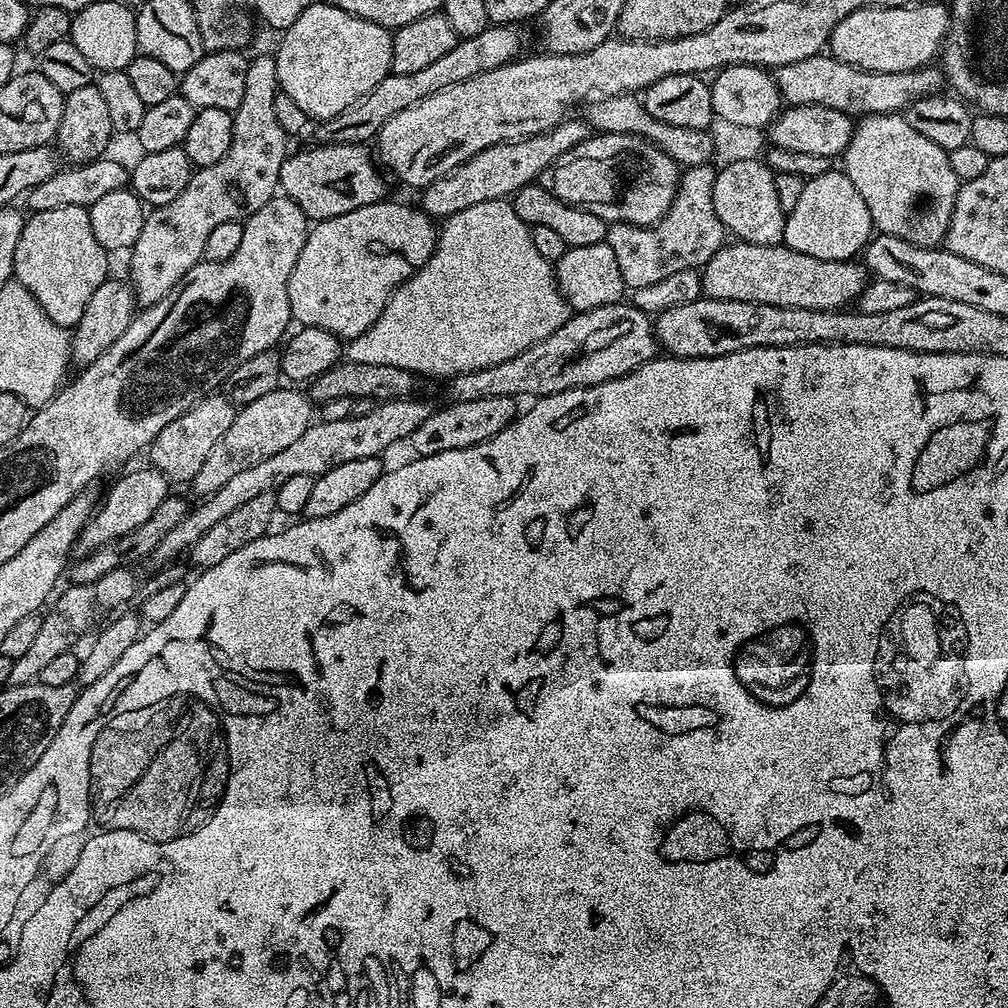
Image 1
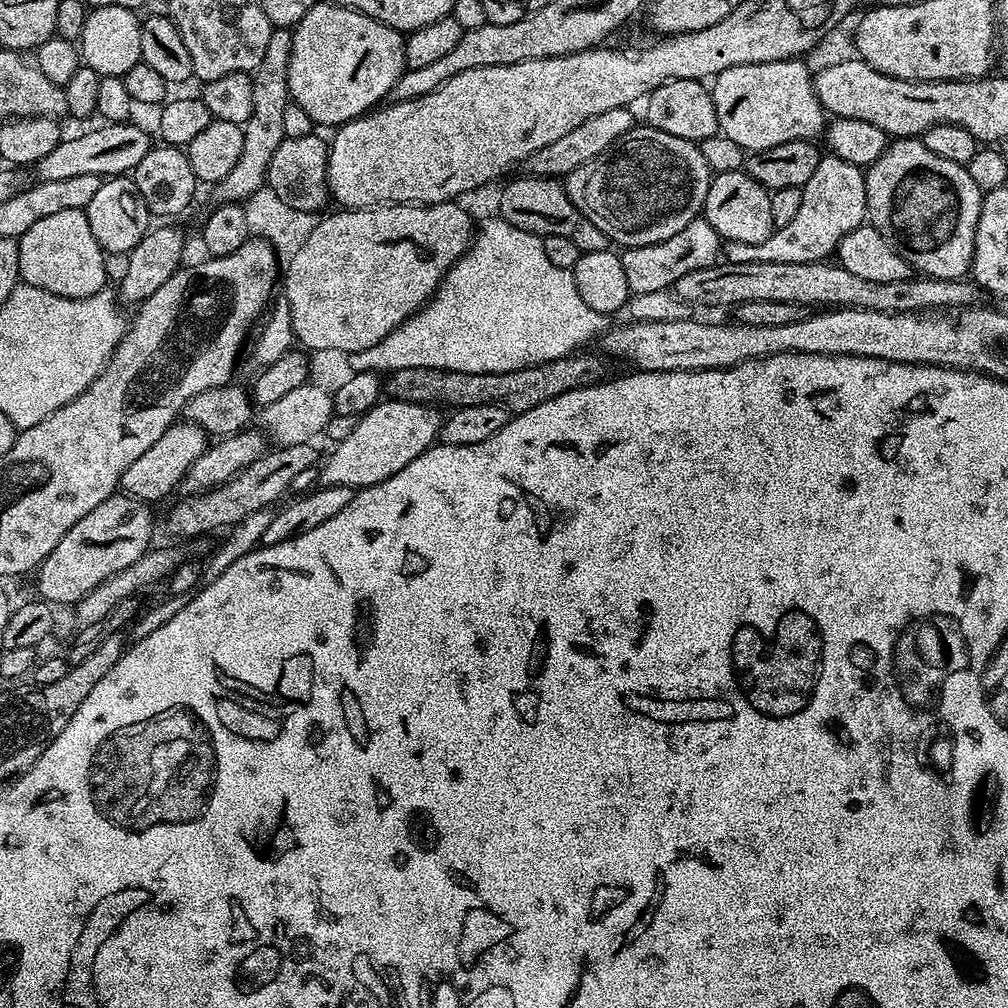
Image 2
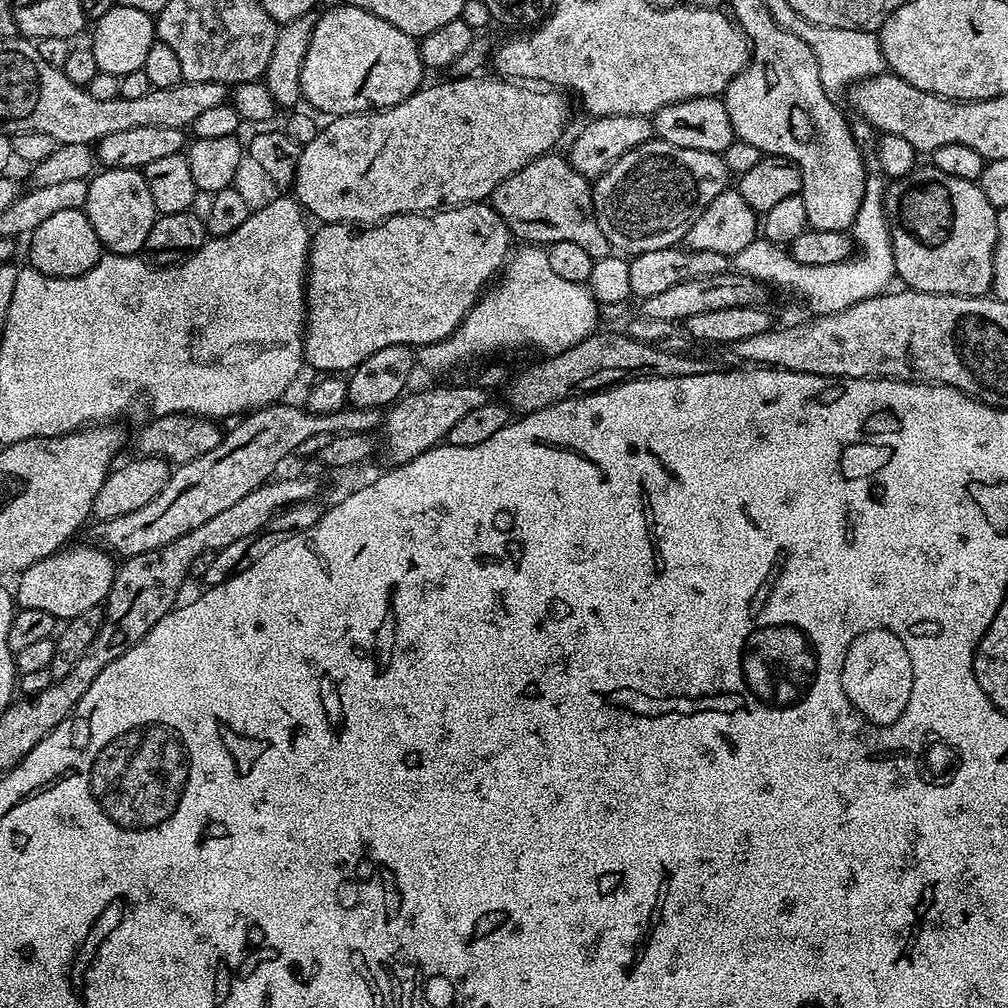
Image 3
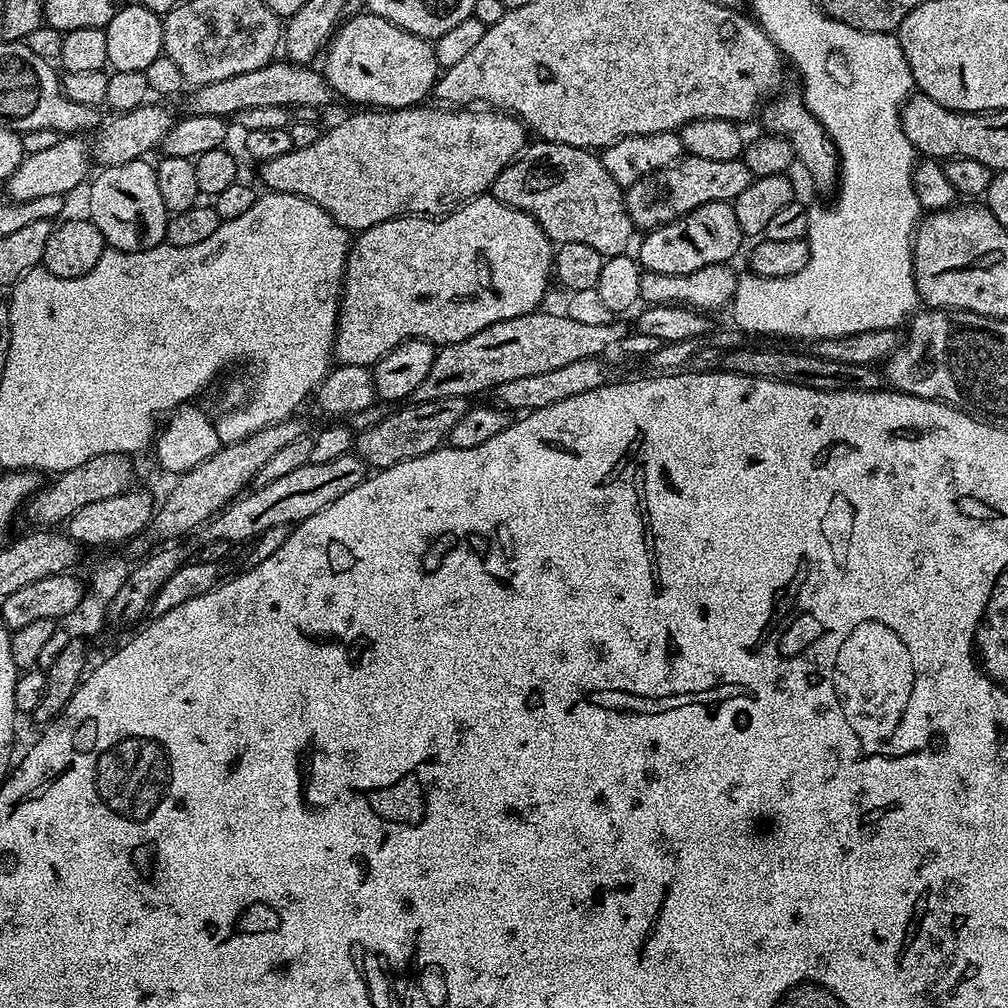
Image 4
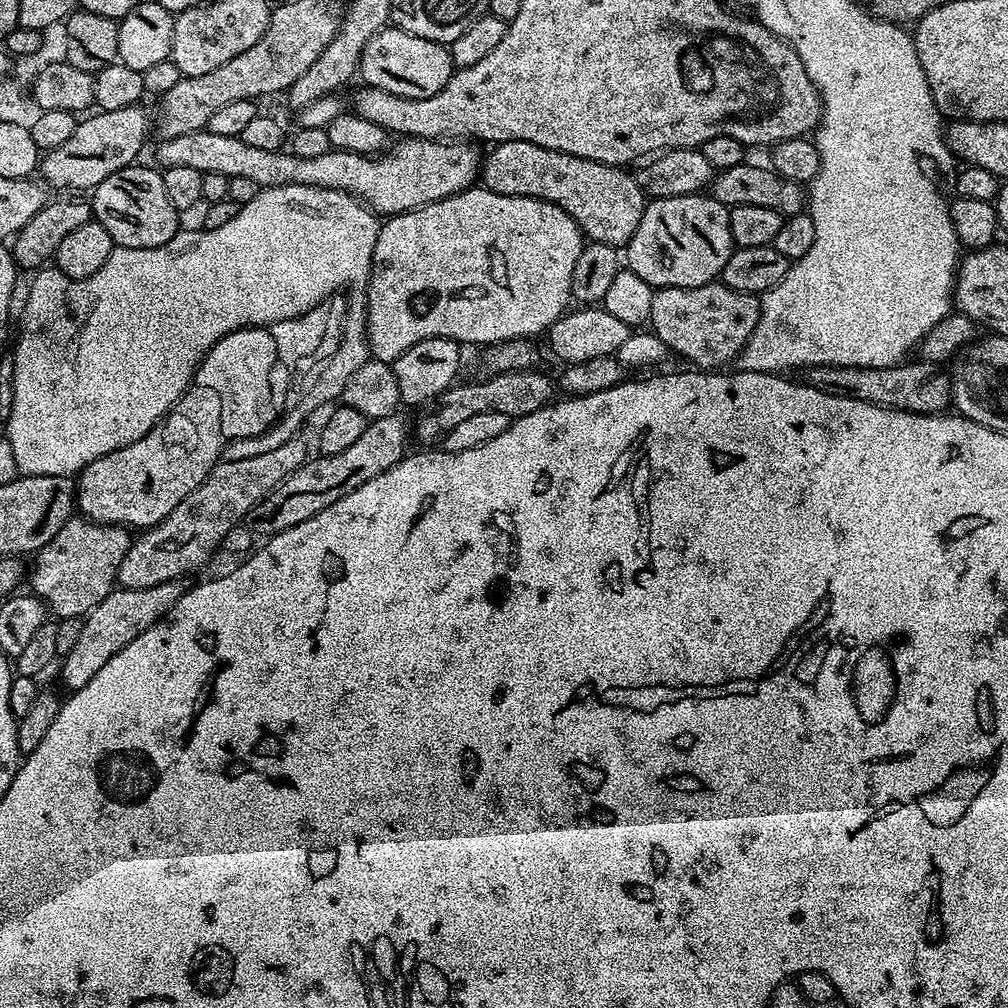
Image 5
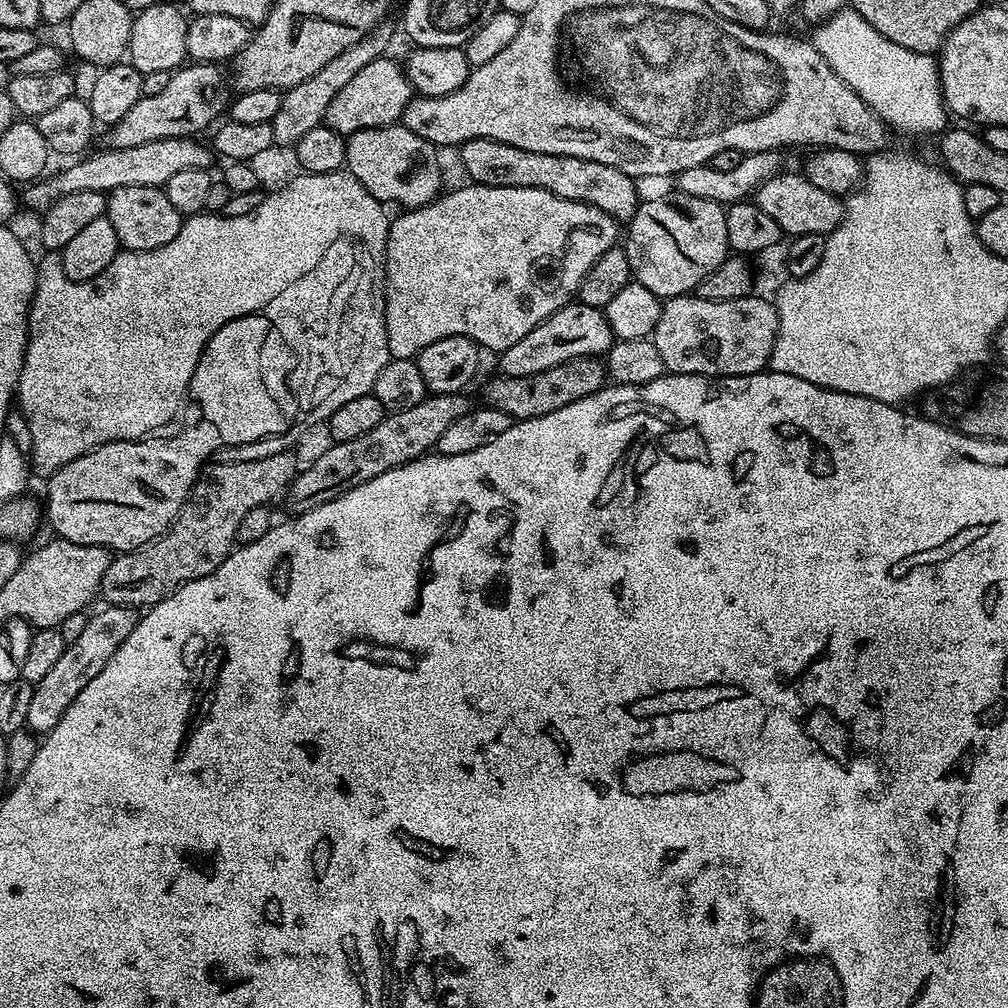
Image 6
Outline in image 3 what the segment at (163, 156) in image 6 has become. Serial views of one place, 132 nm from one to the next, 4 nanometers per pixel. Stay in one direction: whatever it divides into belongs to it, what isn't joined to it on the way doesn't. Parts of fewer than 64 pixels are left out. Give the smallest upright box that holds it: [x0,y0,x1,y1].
[294,74,568,226]

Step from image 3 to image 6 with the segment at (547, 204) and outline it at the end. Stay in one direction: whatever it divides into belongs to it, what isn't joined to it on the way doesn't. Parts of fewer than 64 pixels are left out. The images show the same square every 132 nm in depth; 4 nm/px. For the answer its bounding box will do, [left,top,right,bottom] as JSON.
[459,140,641,222]

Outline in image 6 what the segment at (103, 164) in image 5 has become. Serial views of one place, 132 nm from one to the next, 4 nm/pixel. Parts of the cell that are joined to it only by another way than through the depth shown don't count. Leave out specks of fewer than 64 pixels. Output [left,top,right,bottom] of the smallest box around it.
[111,62,226,148]

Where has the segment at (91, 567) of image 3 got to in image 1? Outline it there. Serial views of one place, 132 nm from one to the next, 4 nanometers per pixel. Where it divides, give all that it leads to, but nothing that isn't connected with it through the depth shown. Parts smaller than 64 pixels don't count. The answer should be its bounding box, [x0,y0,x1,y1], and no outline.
[75,467,170,553]

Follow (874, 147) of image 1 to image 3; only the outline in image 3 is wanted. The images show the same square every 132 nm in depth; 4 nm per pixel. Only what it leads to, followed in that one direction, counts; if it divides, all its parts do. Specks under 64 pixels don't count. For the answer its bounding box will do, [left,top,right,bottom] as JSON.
[884,166,998,296]

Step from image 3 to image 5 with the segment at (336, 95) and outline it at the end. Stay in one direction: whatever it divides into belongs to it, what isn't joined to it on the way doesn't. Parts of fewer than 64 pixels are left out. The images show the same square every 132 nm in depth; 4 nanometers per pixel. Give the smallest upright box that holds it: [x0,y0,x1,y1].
[358,26,453,98]

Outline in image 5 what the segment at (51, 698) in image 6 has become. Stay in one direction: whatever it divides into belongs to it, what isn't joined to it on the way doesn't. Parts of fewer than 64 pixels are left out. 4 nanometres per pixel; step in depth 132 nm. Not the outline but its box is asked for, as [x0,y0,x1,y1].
[60,580,186,693]

